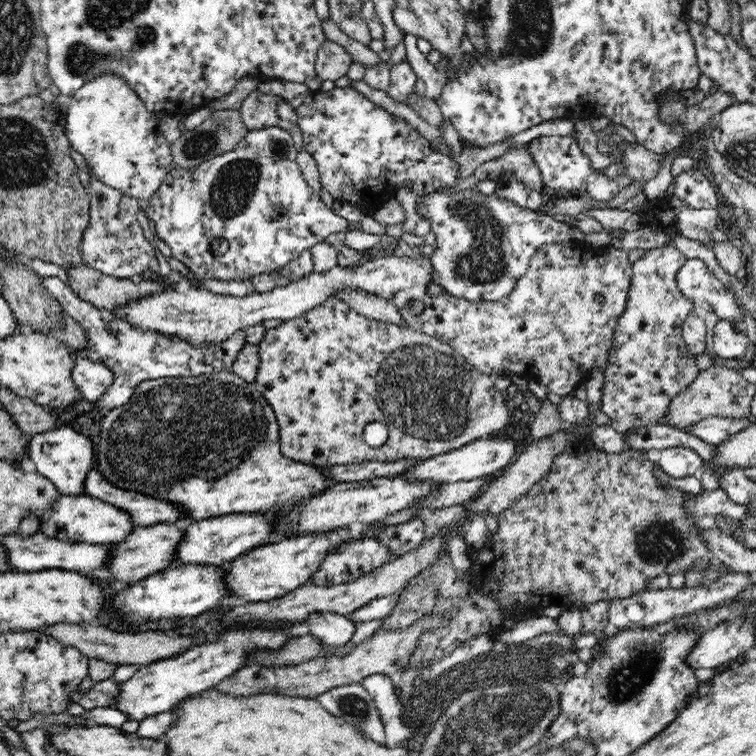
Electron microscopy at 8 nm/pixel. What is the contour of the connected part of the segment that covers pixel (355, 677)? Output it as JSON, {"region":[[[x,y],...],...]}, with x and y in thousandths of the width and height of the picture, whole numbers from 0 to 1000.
{"region":[[[566,813],[550,821],[548,827],[528,835],[497,835],[487,847],[470,854],[460,868],[438,870],[422,868],[410,876],[394,881],[352,884],[339,878],[317,882],[307,894],[299,897],[286,910],[299,918],[331,921],[331,918],[370,918],[381,922],[413,923],[421,922],[440,910],[476,903],[492,892],[508,892],[519,897],[541,876],[540,870],[550,860],[550,849],[558,833],[582,828],[585,819],[577,813]]]}

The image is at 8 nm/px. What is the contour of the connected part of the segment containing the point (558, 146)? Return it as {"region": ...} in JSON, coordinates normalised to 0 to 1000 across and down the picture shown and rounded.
{"region":[[[757,179],[712,180],[696,192],[706,216],[714,224],[721,253],[747,261],[774,258],[775,246],[786,234],[786,222],[778,205]]]}

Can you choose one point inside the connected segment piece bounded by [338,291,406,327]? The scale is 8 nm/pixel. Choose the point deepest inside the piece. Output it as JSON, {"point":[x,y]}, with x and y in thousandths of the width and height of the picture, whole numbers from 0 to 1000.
{"point":[503,409]}

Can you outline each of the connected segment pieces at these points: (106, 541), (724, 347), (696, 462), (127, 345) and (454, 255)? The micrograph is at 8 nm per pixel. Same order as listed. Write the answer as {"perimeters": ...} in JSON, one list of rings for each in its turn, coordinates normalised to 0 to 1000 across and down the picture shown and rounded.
{"perimeters":[[[[79,655],[69,664],[69,675],[52,687],[50,704],[63,712],[79,716],[112,717],[116,720],[146,721],[164,714],[177,698],[175,687],[164,675],[153,672],[119,655]]],[[[951,423],[944,431],[943,462],[944,470],[954,476],[959,474],[979,474],[987,466],[989,447],[976,440],[966,426]]],[[[884,591],[870,606],[873,620],[889,632],[922,631],[927,610],[921,597],[907,591]]],[[[75,366],[54,368],[57,377],[74,397],[81,401],[95,422],[101,425],[115,447],[110,470],[122,479],[138,481],[148,491],[148,508],[138,516],[132,526],[120,533],[123,540],[146,542],[169,532],[175,524],[177,511],[201,500],[238,500],[238,497],[265,497],[294,491],[306,491],[307,476],[315,463],[323,458],[324,439],[315,439],[296,452],[259,460],[238,447],[205,442],[201,438],[188,438],[177,431],[171,431],[164,423],[155,423],[148,411],[134,409],[118,399],[108,397],[95,386],[95,382]]],[[[598,246],[553,262],[552,283],[569,292],[569,303],[577,317],[569,348],[577,358],[579,376],[598,392],[622,399],[652,401],[671,393],[680,384],[683,373],[701,357],[704,341],[709,341],[720,325],[757,325],[757,321],[767,321],[759,313],[759,298],[753,291],[735,291],[716,280],[698,278],[676,265],[655,259],[655,255],[642,259],[635,251],[628,257],[624,250],[603,253],[603,246]]]]}

